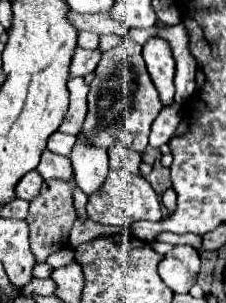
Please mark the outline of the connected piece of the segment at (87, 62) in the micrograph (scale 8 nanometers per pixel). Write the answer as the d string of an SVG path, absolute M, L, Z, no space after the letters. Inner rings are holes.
M76 48L74 56L72 56L72 64L70 64L70 76L86 76L90 72L94 72L94 68L100 62L102 52L98 50L84 50L84 48Z

